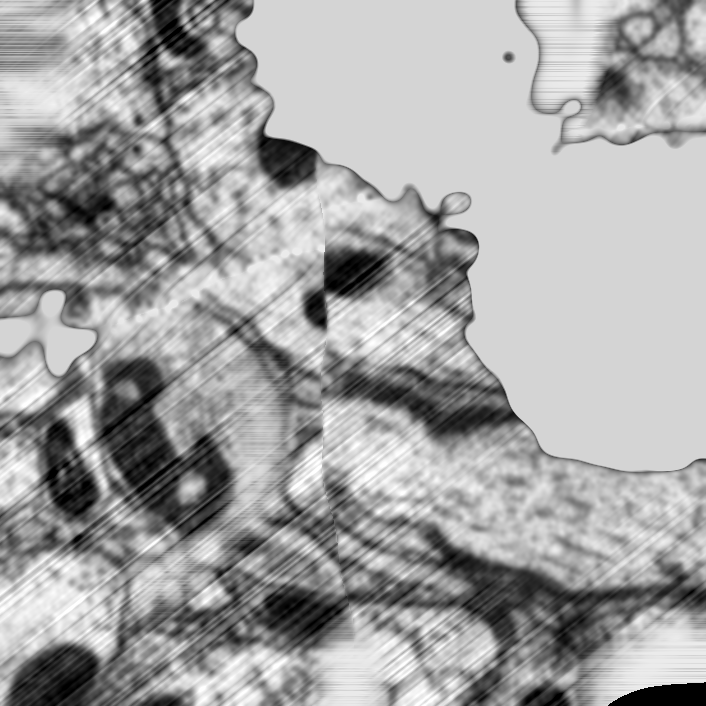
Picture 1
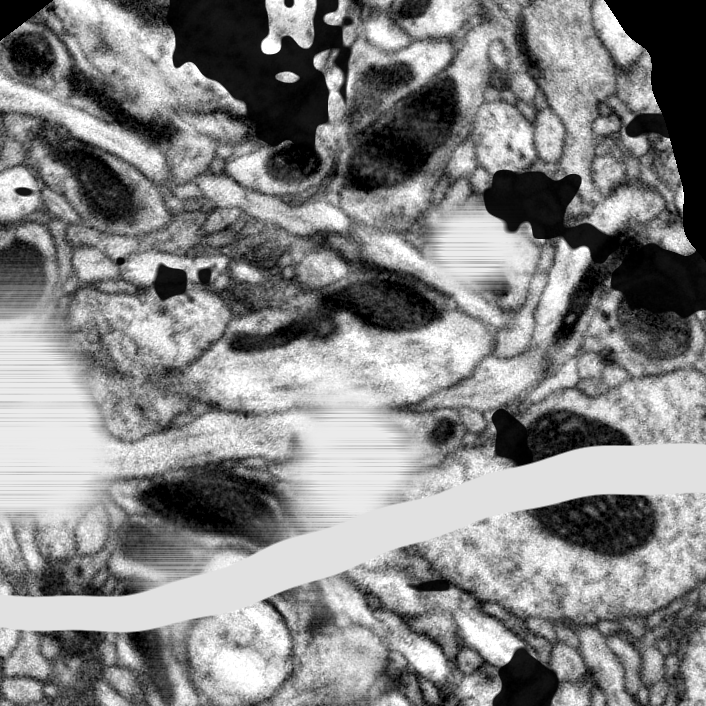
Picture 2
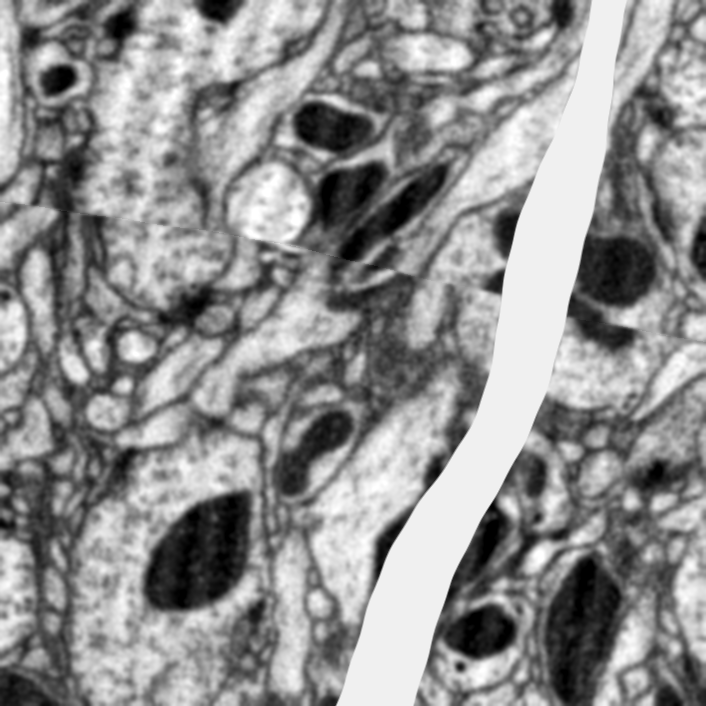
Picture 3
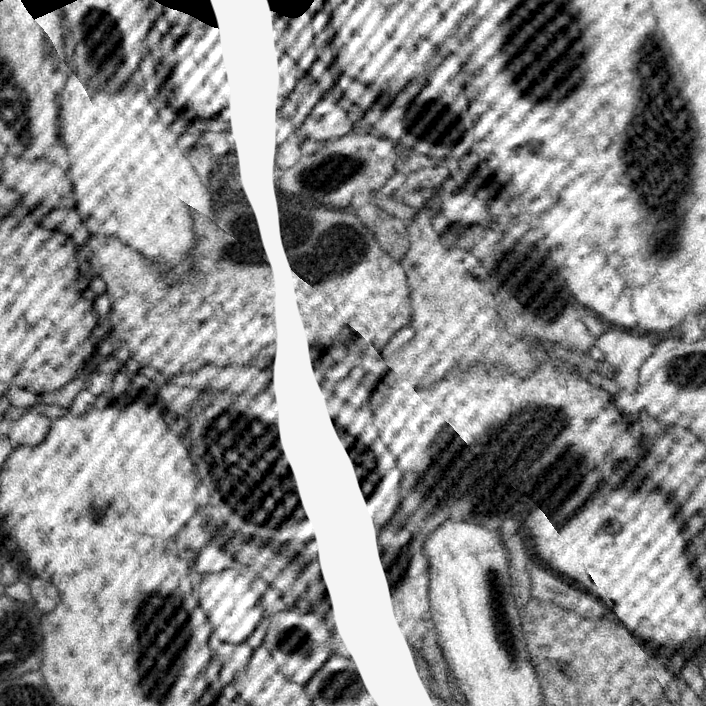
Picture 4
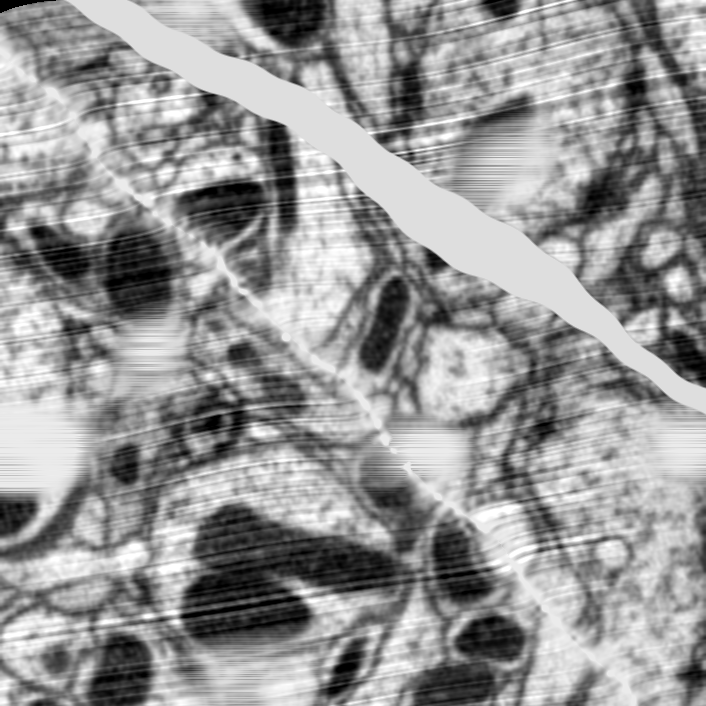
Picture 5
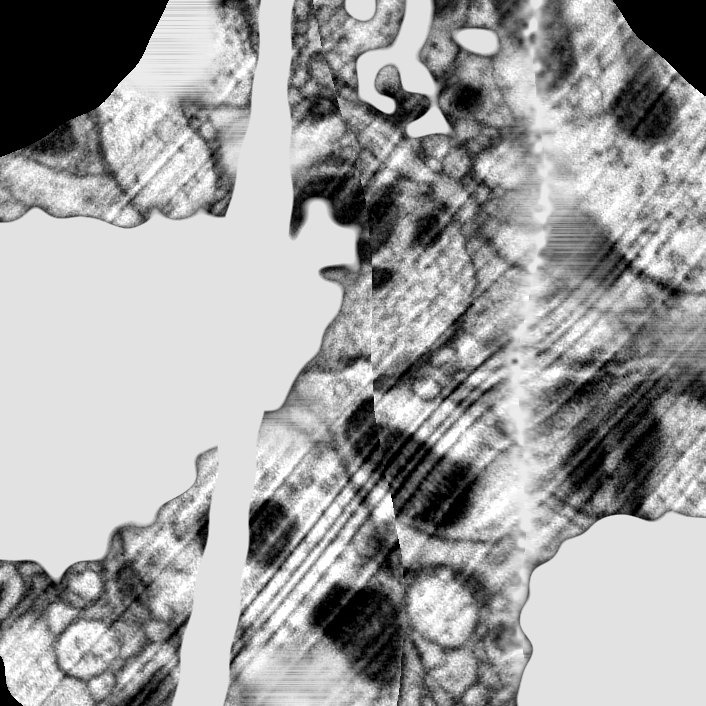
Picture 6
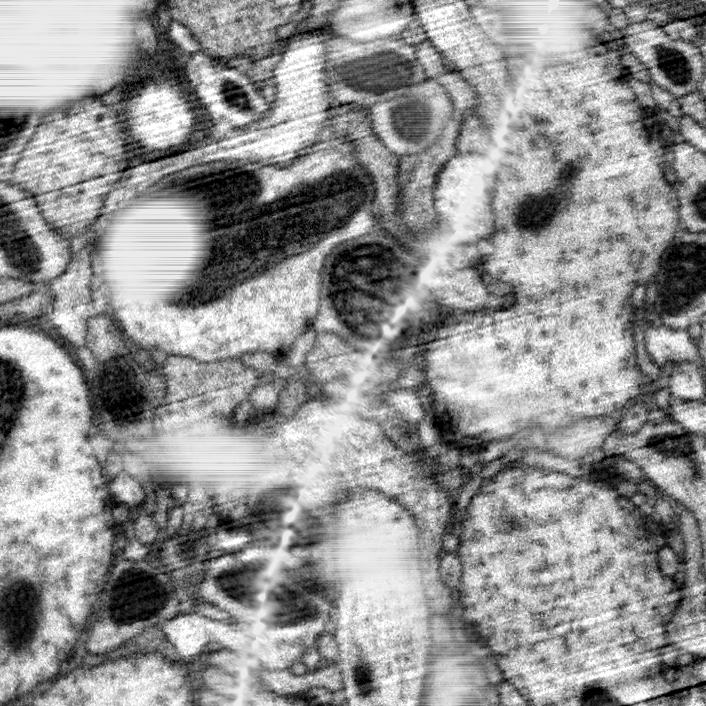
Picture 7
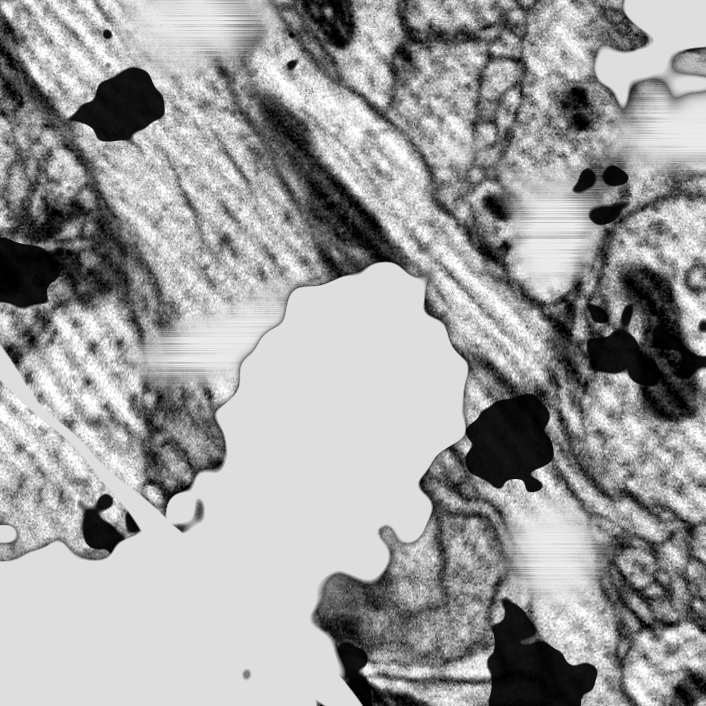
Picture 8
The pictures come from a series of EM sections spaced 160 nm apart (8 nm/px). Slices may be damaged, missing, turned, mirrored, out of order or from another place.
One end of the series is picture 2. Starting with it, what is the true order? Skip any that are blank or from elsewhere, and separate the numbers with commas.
2, 3, 5, 7, 4, 6, 1, 8

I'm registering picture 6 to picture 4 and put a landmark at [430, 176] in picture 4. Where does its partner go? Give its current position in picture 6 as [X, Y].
[475, 155]

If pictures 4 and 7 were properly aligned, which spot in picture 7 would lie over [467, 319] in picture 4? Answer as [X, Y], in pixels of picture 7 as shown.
[193, 403]

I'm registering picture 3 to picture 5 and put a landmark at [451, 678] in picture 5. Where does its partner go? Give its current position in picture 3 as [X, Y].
[373, 114]

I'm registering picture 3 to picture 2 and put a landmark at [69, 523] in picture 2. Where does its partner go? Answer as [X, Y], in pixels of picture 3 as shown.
[441, 121]

